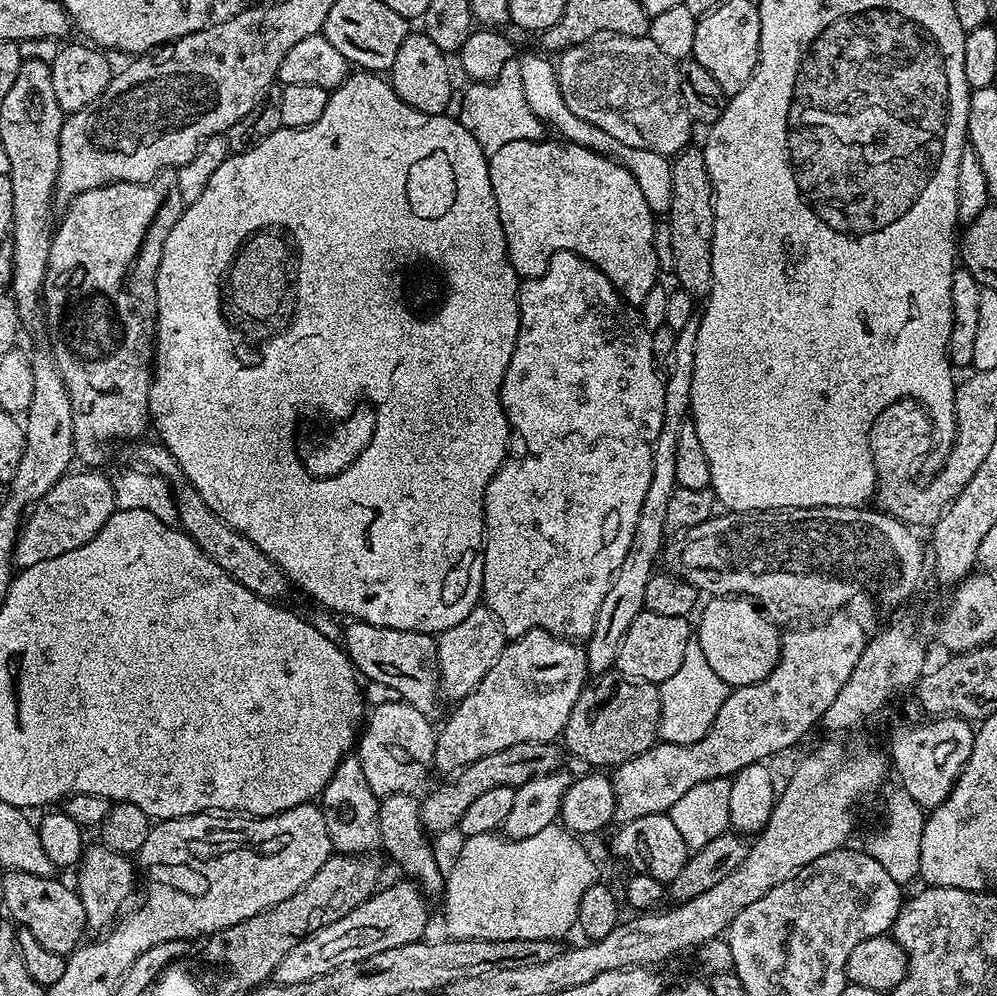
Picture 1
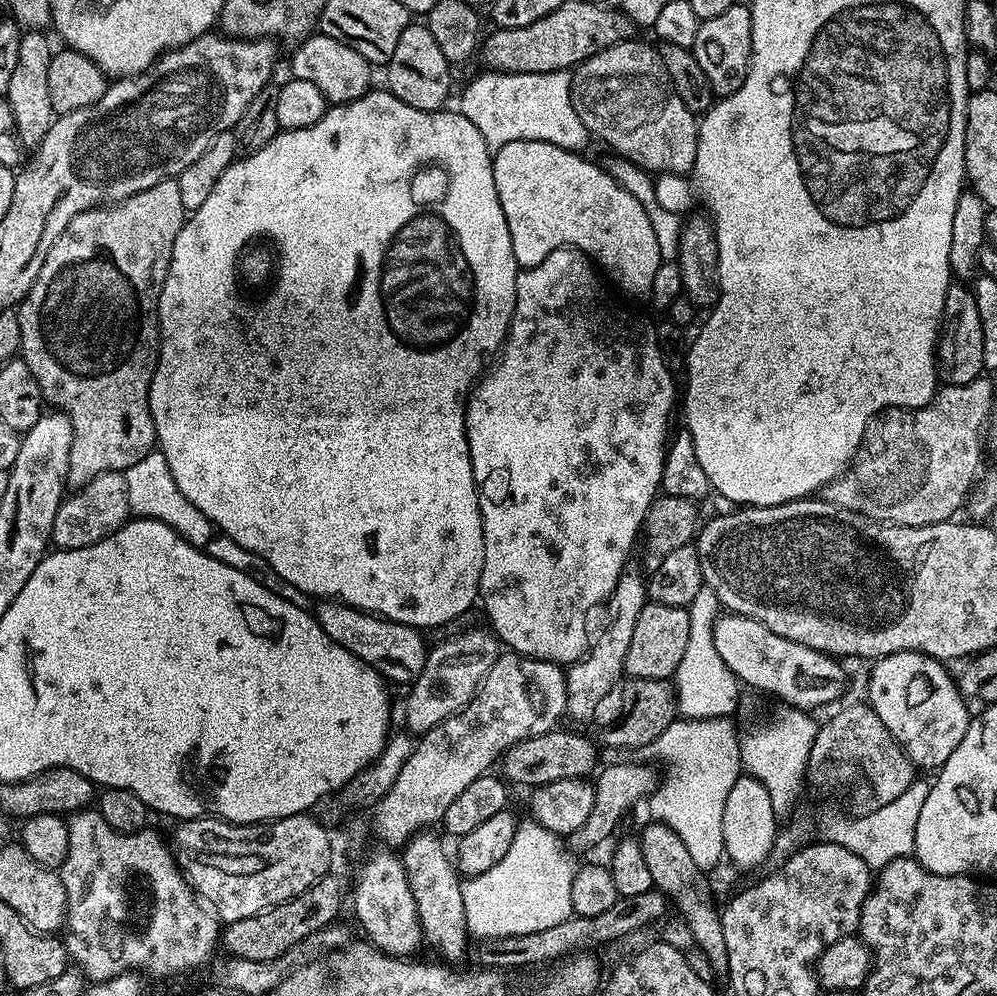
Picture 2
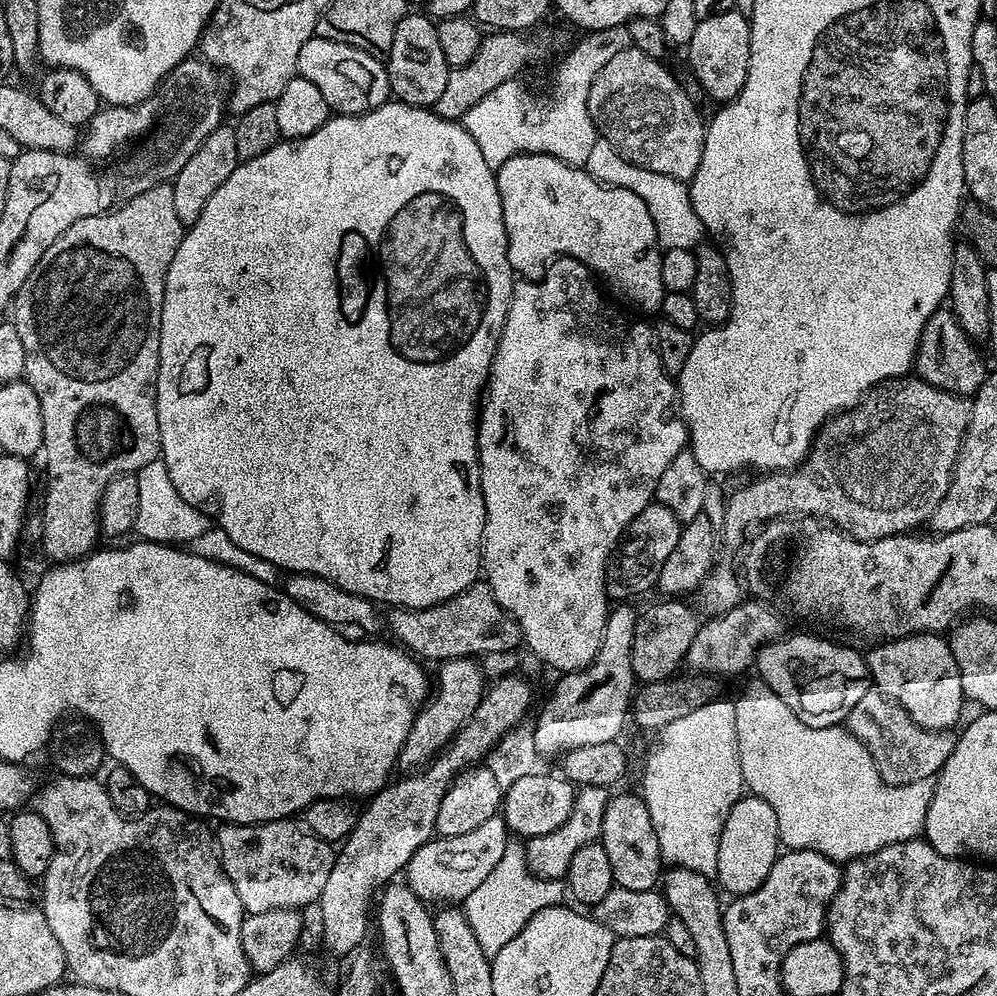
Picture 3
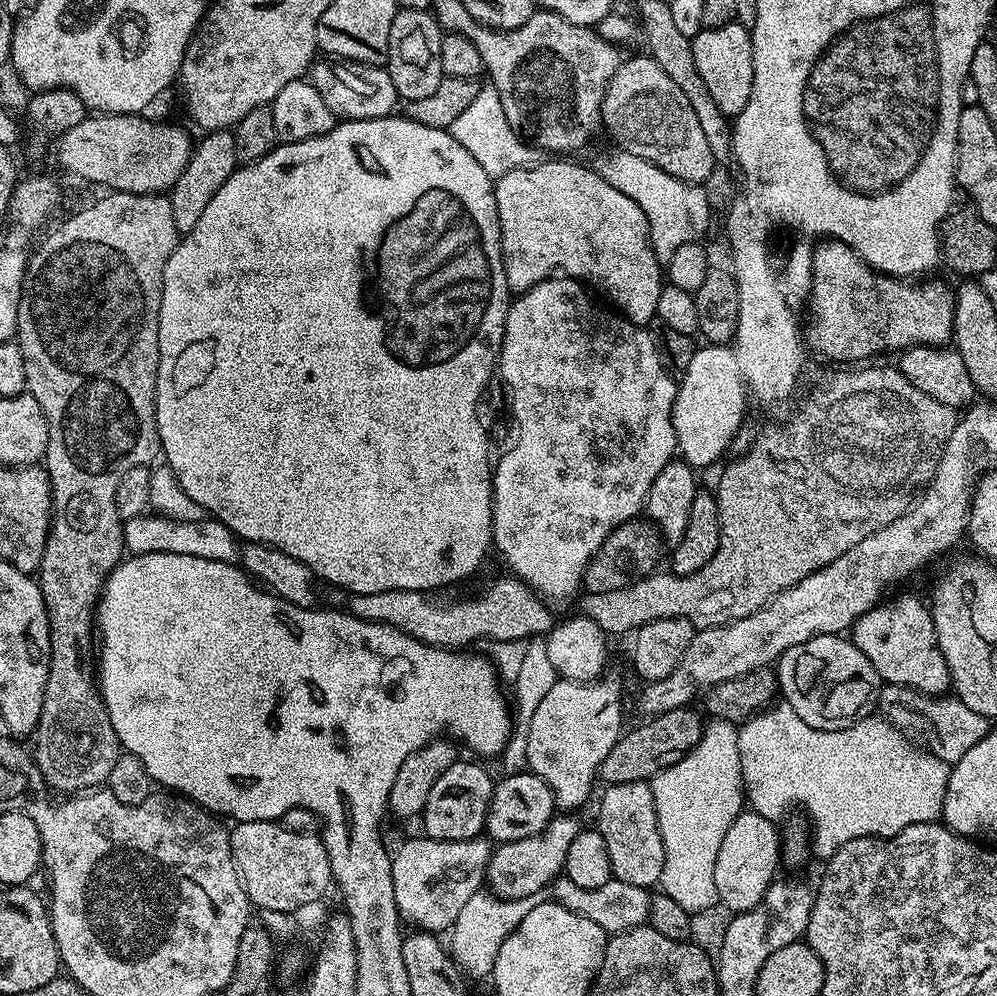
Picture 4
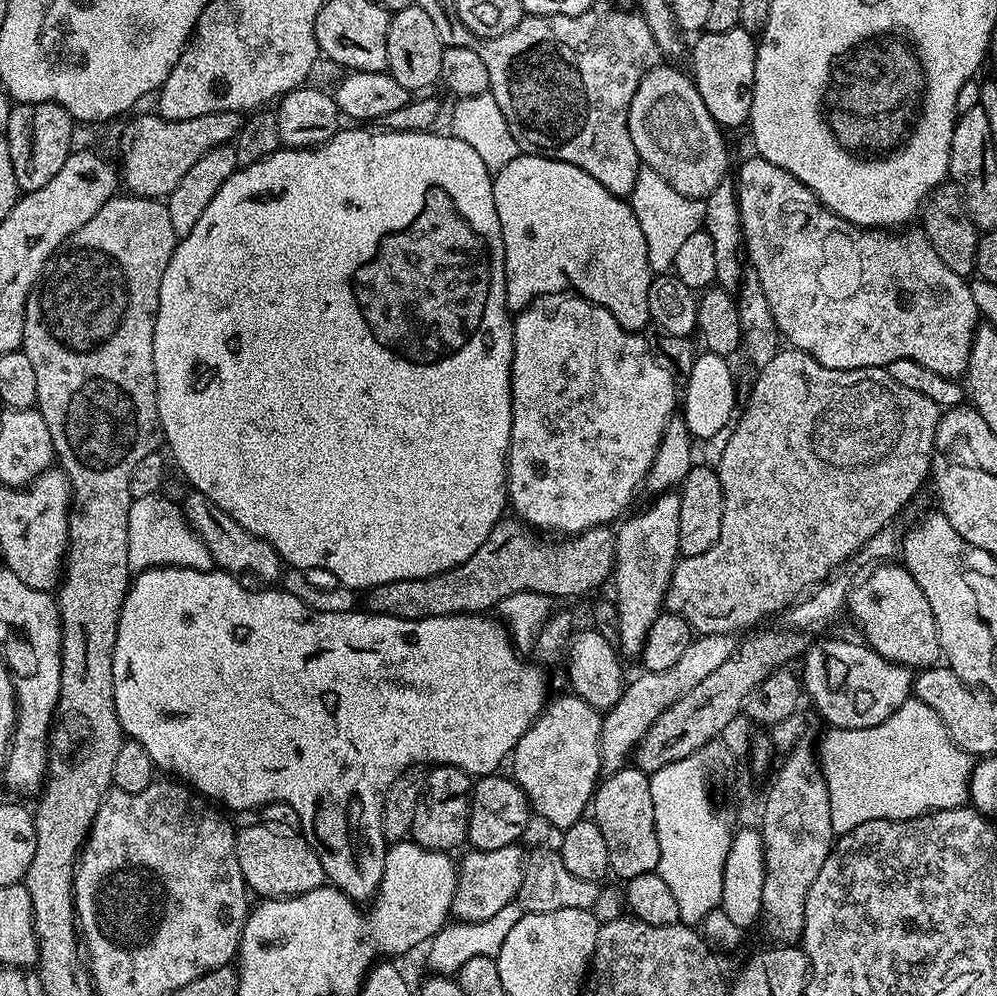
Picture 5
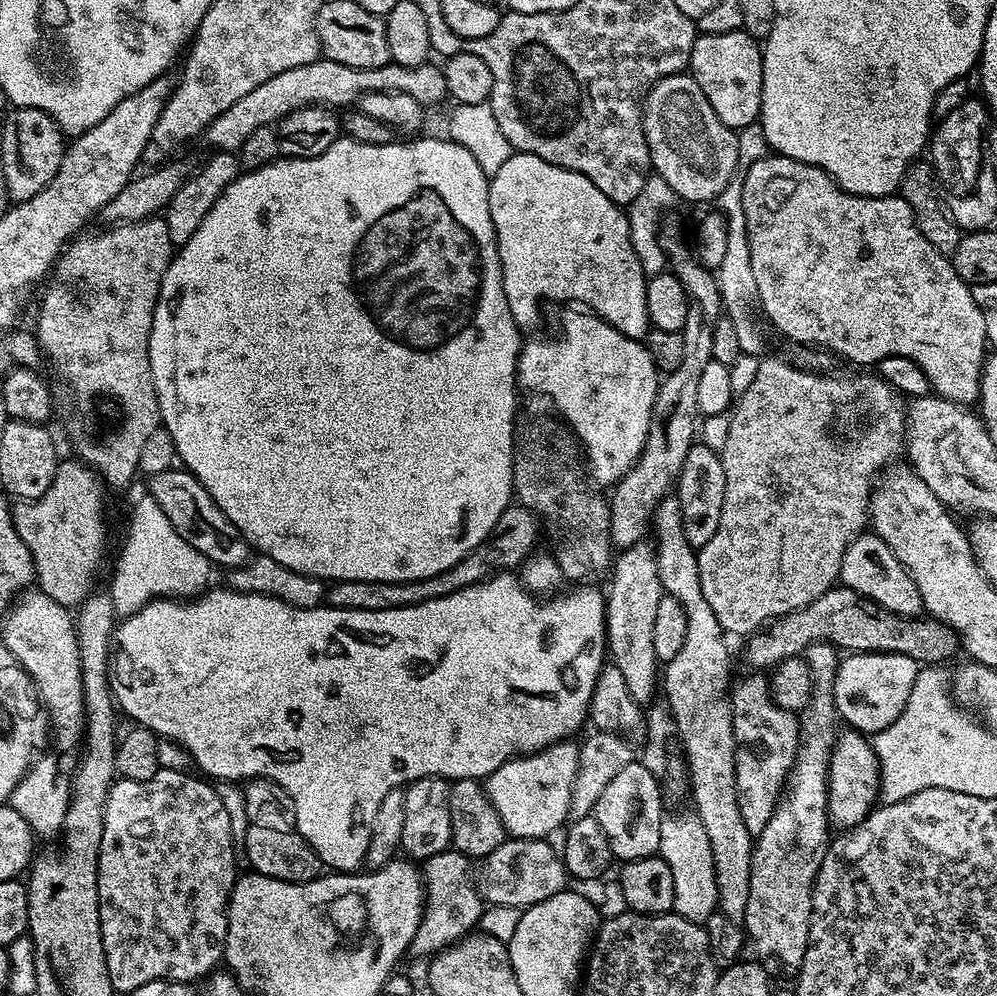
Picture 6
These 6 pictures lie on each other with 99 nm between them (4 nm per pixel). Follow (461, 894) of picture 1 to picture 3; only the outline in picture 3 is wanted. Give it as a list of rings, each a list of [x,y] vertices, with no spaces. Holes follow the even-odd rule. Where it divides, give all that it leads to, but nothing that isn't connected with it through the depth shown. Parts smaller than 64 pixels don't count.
[[[512,838],[509,839],[498,866],[490,870],[486,882],[482,882],[482,886],[478,886],[474,894],[465,898],[462,907],[474,935],[478,937],[478,946],[482,946],[484,953],[491,958],[522,931],[533,914],[559,905],[563,901],[560,899],[565,899],[565,896],[566,888],[561,881],[541,880],[533,874],[528,867],[525,845],[519,839]]]

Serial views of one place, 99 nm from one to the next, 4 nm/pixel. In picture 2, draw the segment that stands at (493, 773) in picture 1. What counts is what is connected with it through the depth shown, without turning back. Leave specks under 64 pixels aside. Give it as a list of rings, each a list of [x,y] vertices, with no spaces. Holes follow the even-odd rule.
[[[553,730],[546,734],[538,734],[534,738],[526,738],[514,746],[510,746],[502,757],[505,781],[516,784],[529,784],[529,789],[535,790],[541,784],[562,782],[566,778],[582,780],[597,771],[596,748],[584,736],[576,732],[560,732]]]

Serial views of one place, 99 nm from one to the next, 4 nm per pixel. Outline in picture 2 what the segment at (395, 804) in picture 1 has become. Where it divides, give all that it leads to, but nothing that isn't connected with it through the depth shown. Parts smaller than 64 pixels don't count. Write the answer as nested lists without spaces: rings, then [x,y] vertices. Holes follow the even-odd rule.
[[[435,831],[418,832],[403,845],[404,873],[410,882],[410,894],[414,894],[414,902],[418,906],[420,928],[424,932],[427,947],[429,944],[441,956],[437,956],[441,961],[456,966],[470,952],[466,906],[462,902],[462,880],[457,865],[448,861],[448,852],[443,842],[432,832]]]

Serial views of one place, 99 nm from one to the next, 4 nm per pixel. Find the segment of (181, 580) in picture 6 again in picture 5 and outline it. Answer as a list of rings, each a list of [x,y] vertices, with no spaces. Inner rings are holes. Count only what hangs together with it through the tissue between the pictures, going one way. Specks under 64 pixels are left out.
[[[155,492],[146,494],[146,498],[135,498],[130,506],[130,566],[133,573],[145,572],[147,568],[193,568],[203,572],[213,571],[210,550],[206,550],[206,542],[198,538],[187,519],[182,515],[179,503],[167,500],[164,494]]]

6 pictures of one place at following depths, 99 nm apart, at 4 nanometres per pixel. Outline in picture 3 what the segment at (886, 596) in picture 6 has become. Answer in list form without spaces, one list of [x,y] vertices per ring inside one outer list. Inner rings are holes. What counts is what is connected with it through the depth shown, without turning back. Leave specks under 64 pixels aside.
[[[918,632],[915,636],[904,636],[900,640],[877,644],[867,649],[866,659],[871,683],[884,696],[889,696],[894,703],[902,705],[915,724],[928,732],[946,732],[955,729],[956,723],[961,723],[960,711],[963,710],[964,704],[966,705],[966,697],[962,690],[958,662],[954,662],[951,643],[943,635],[935,632]]]

